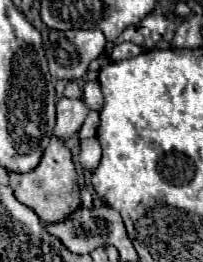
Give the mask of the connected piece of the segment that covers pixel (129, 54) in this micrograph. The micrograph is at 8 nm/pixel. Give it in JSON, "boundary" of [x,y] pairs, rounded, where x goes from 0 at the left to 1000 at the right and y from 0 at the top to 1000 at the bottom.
{"boundary":[[[586,160],[567,183],[557,183],[557,198],[547,198],[547,229],[567,229],[567,237],[586,237],[586,229],[616,229],[616,221],[655,221],[655,214],[675,214],[675,206],[695,206],[704,191],[675,176],[675,168],[655,168],[655,160]]]}

